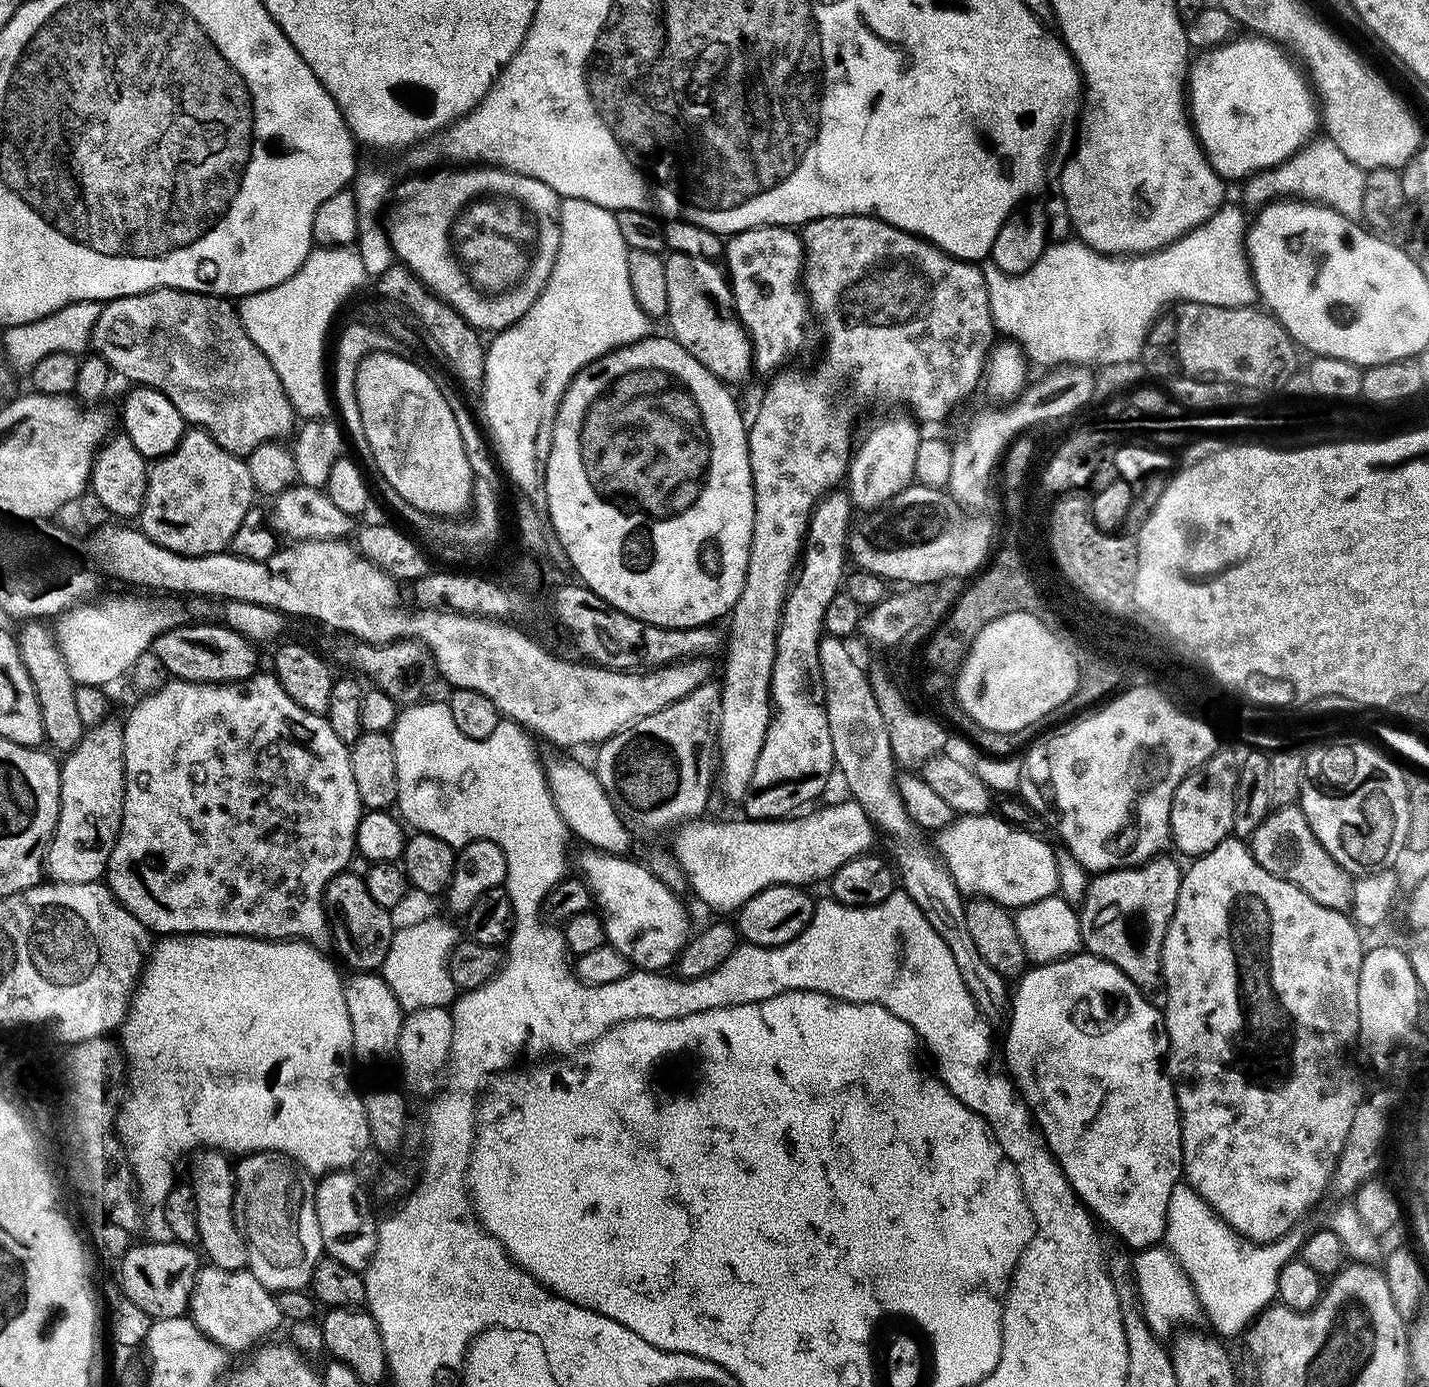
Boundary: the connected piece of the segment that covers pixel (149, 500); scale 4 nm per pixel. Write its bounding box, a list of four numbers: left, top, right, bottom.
[138,426,257,556]

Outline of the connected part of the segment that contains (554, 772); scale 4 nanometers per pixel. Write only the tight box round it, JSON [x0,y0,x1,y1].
[544,754,633,854]

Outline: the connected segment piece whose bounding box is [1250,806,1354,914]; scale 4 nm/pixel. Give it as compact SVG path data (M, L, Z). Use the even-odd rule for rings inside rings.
M1280 806L1269 811L1268 817L1257 826L1250 837L1252 857L1262 866L1262 870L1270 870L1278 878L1298 886L1314 902L1326 906L1330 910L1348 914L1352 910L1353 873L1348 872L1318 842L1314 830L1304 817L1304 811L1298 806Z

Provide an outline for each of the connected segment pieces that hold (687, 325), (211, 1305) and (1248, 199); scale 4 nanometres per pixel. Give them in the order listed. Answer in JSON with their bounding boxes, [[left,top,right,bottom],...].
[[664,252,753,386],[190,1266,282,1353],[1243,138,1365,218]]

